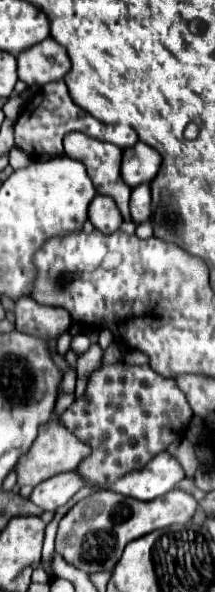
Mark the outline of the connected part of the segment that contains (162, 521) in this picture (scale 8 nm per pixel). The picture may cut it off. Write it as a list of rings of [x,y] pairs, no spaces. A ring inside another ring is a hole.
[[[174,489],[154,501],[136,501],[132,497],[122,497],[114,491],[98,491],[78,501],[60,519],[56,535],[56,551],[68,563],[74,563],[74,567],[86,571],[88,575],[98,571],[112,571],[118,559],[122,557],[124,547],[130,541],[174,523],[188,523],[196,507],[198,507],[196,499],[180,489]]]

